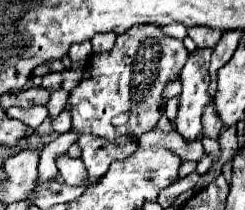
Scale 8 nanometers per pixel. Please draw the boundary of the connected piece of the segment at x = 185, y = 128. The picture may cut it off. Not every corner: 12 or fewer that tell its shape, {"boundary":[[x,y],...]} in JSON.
{"boundary":[[195,49],[179,75],[183,91],[173,119],[189,141],[201,135],[211,103],[211,49]]}

